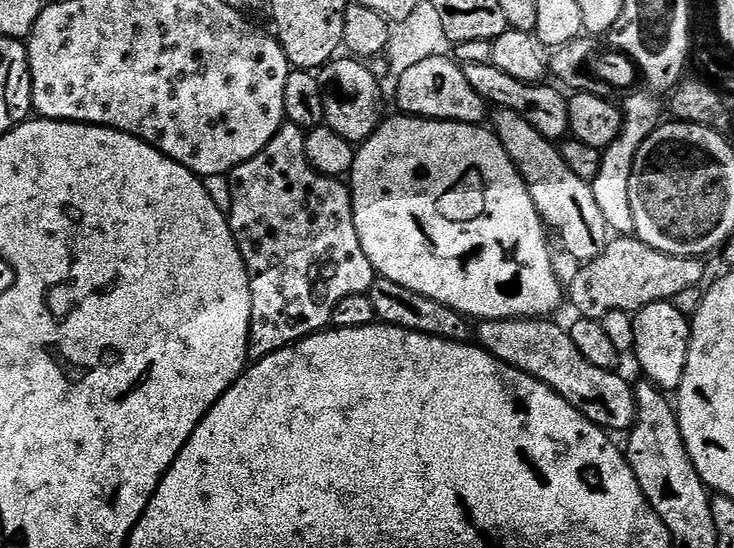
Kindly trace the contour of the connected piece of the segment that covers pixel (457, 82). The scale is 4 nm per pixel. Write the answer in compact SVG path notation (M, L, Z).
M448 56L426 58L415 63L395 81L394 86L401 113L430 120L456 120L459 124L480 124L483 121L485 97L477 94L474 86L466 82L463 67Z

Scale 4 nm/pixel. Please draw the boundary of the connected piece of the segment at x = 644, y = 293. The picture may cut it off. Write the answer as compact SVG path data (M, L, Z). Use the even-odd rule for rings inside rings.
M624 238L616 254L610 256L610 251L605 250L598 258L587 261L580 272L569 279L566 294L581 319L601 321L612 311L632 314L654 302L677 299L676 296L703 280L704 263L694 256L671 256L646 246L641 240Z

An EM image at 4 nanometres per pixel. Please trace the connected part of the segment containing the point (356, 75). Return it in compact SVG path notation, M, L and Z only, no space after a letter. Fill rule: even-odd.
M356 58L333 59L319 69L318 79L324 89L324 119L327 127L333 128L342 138L353 142L363 142L376 133L382 122L380 103L384 96L376 76L367 68L367 63Z

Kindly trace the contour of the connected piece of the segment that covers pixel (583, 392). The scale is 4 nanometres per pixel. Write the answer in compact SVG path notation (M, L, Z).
M529 318L527 320L482 320L479 321L474 336L477 336L479 347L488 352L491 356L496 356L512 368L522 370L526 374L530 374L536 380L541 380L543 384L548 384L562 398L566 398L566 402L570 402L578 409L581 414L590 422L599 424L605 430L611 430L613 433L627 433L632 425L636 423L636 394L633 385L627 384L623 380L619 371L608 369L600 369L594 366L594 362L590 362L582 354L582 350L578 350L578 346L571 340L571 334L567 327L559 328L553 321L548 318Z

